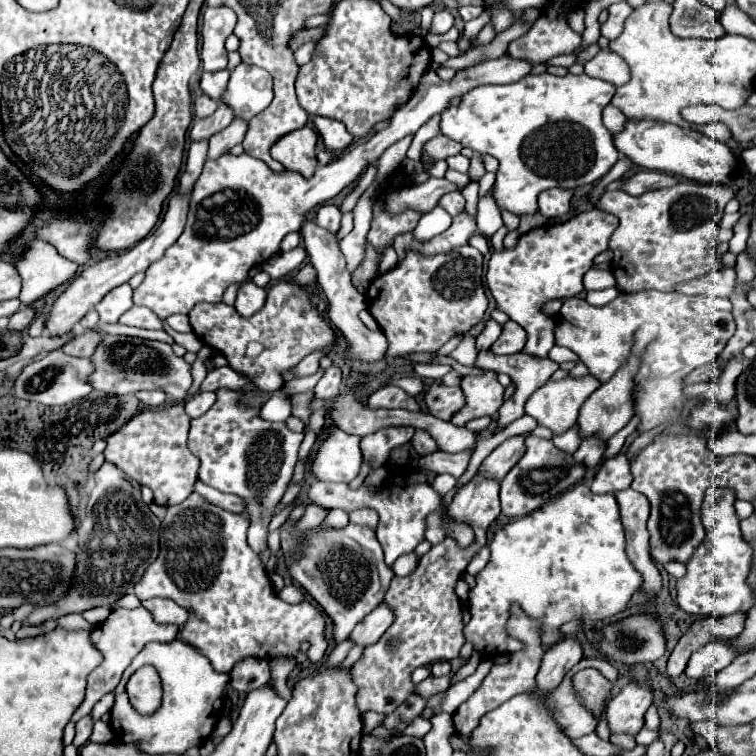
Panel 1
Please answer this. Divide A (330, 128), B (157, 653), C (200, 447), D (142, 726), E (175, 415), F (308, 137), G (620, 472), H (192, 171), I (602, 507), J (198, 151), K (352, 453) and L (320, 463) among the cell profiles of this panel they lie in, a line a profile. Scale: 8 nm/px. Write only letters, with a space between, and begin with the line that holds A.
A
B D
C
E
F
G
H J
I
K L

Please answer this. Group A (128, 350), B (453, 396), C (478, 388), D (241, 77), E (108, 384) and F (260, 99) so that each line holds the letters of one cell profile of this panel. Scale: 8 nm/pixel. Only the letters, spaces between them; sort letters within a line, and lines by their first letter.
A E
B
C
D F

